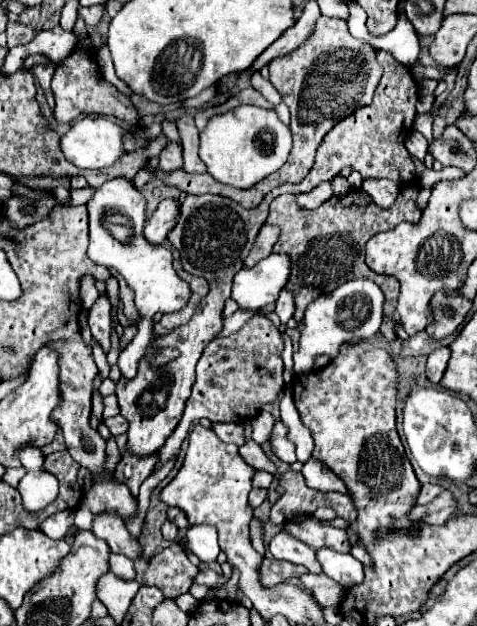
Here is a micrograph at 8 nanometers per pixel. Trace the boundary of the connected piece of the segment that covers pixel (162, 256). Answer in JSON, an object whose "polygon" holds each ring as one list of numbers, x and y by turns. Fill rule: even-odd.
{"polygon":[[111,179,107,183,103,183,95,195,91,197,91,201,87,203,89,207,89,259,105,265,109,269,115,269,119,275,123,275,123,279,127,281,127,285,131,287,131,291,135,293,135,307,139,311,139,319,137,323,137,335,133,337,133,341,121,351,119,355,119,369,121,375,131,379,137,373,137,363,139,359,145,355,145,349,151,345,153,341,153,315,157,311,177,311,183,309,189,303,191,297,191,289,189,283,183,281,175,269,173,269,173,253,169,247,163,245,153,245,145,239,143,235,143,227,145,227,145,197,133,187,131,181,125,179],[115,225,123,225,127,229,127,239,119,241,115,239,115,235,111,233,111,227]]}

